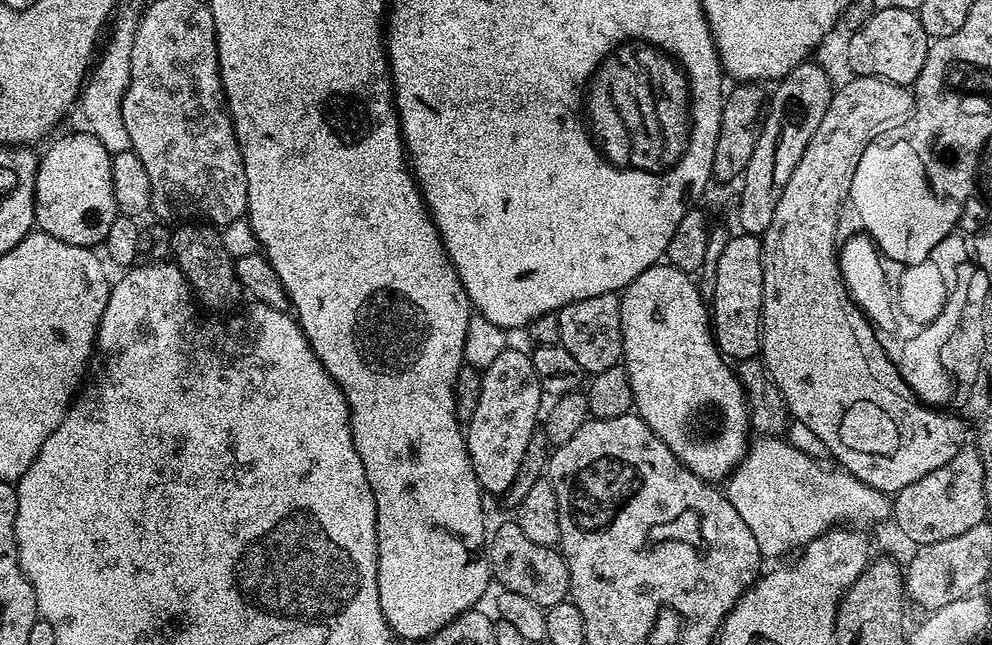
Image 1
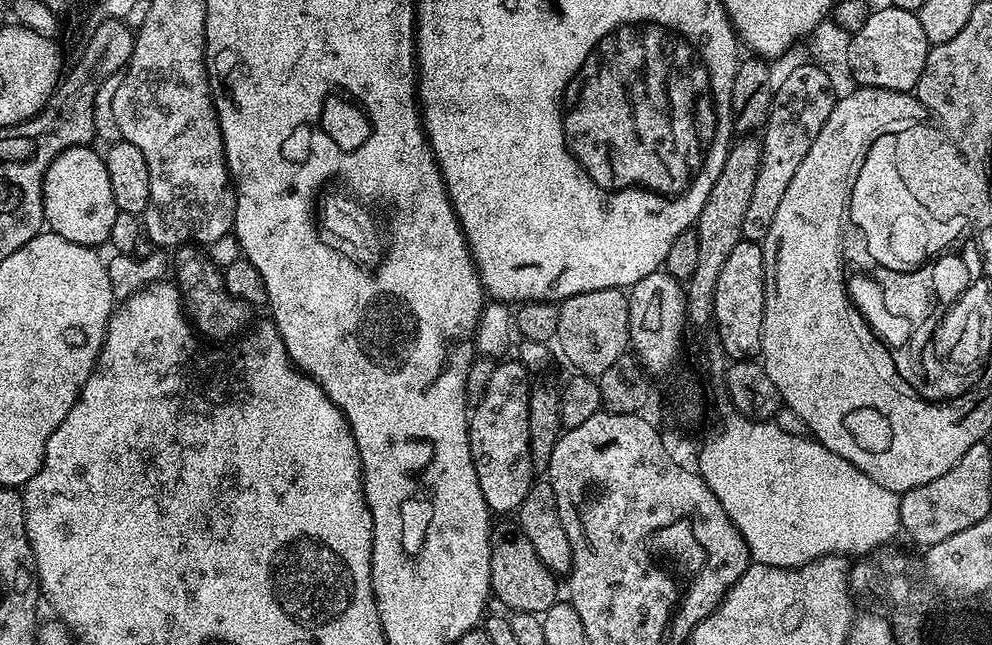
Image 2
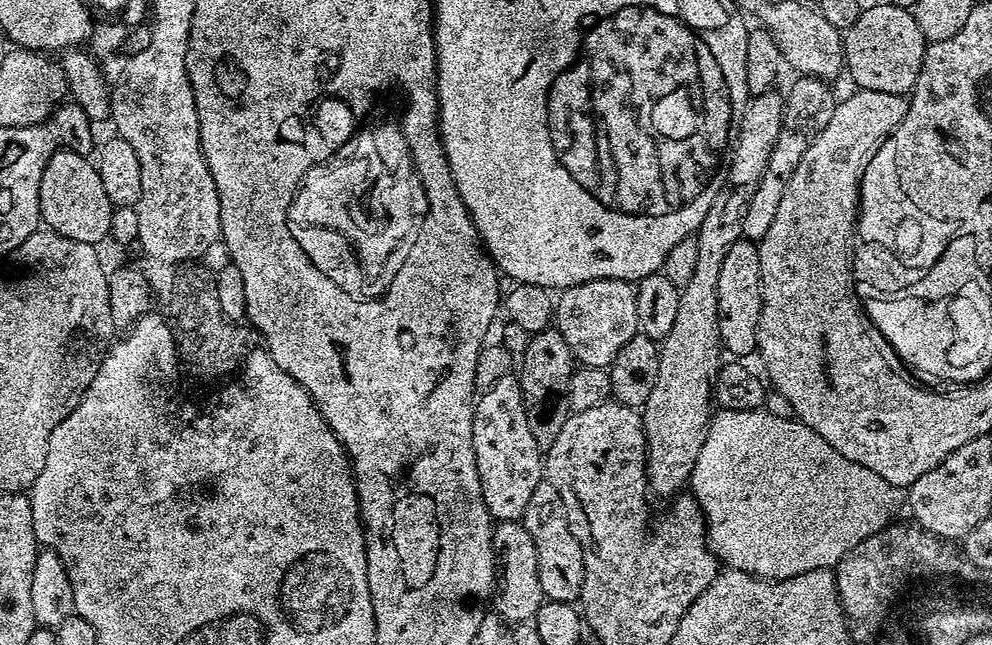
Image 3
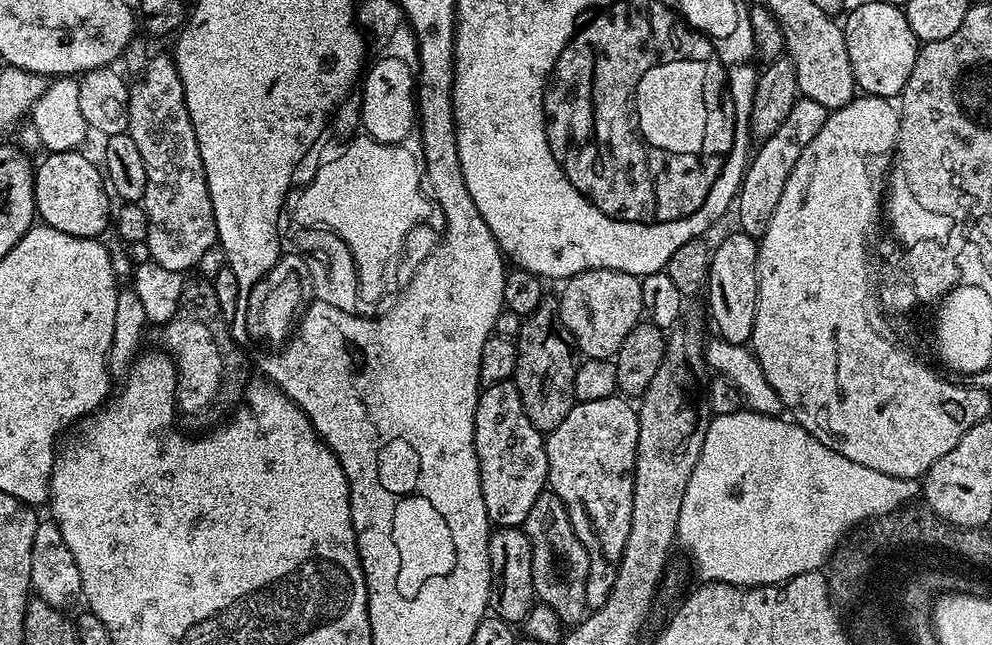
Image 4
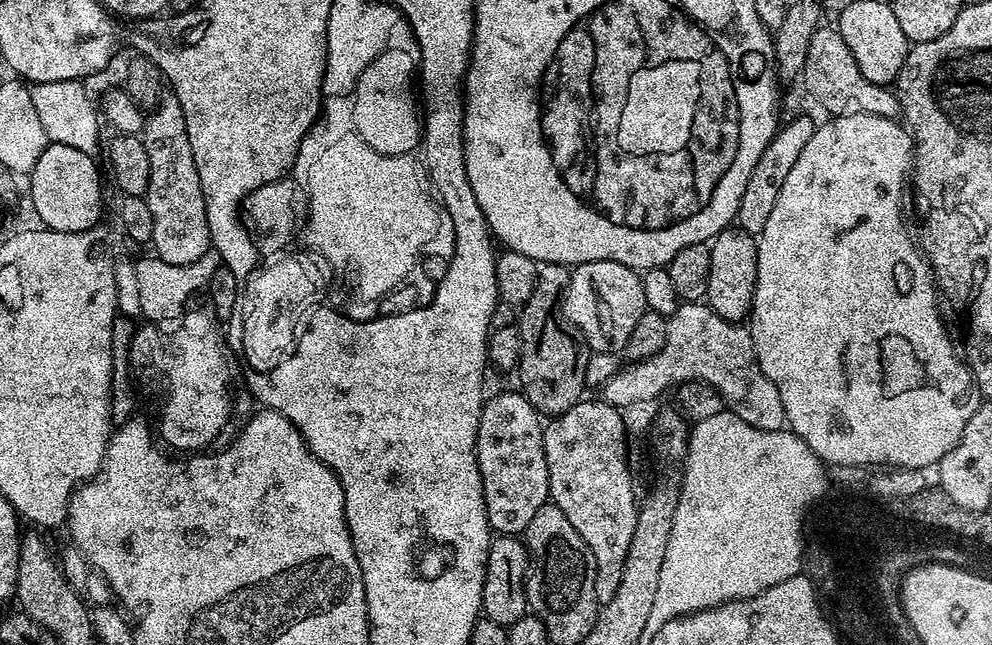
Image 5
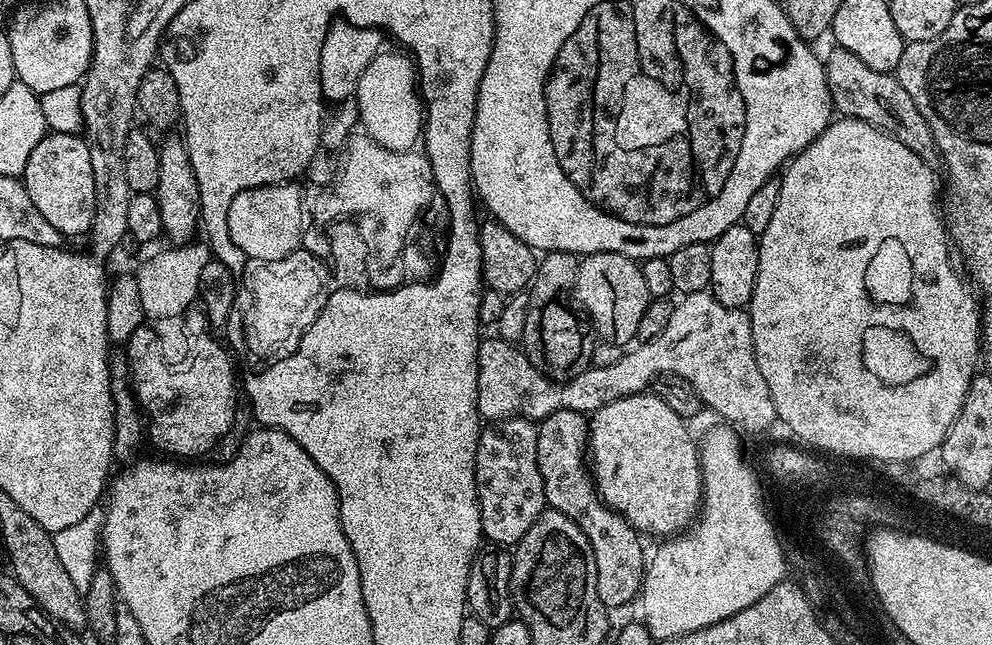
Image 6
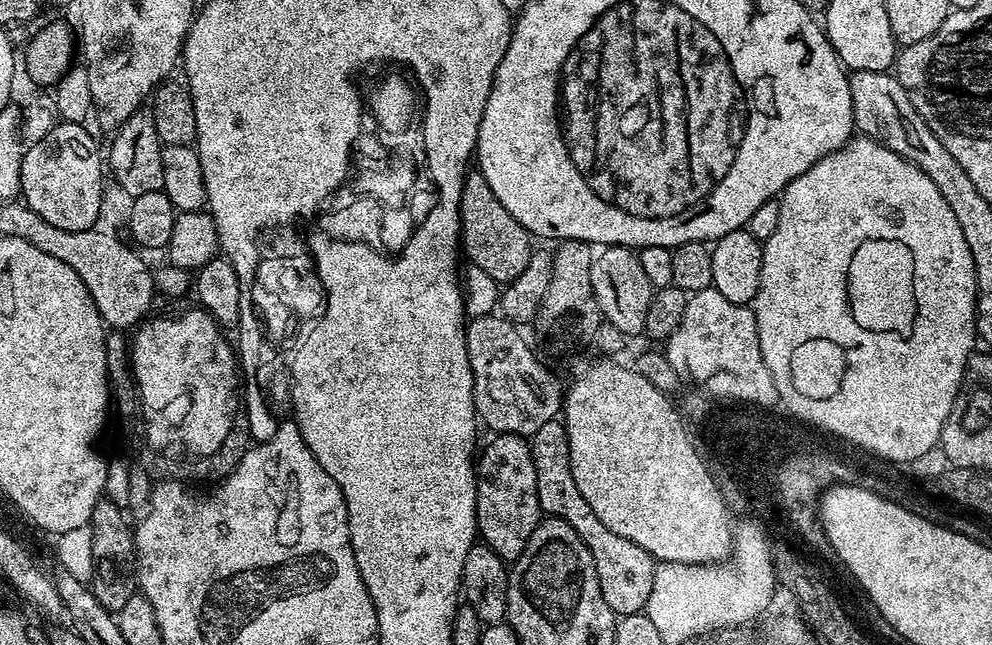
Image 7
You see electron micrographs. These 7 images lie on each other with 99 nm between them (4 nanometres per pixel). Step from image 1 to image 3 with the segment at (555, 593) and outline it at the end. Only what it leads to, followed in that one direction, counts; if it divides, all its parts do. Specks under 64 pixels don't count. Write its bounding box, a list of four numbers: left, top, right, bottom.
[492,520,545,622]

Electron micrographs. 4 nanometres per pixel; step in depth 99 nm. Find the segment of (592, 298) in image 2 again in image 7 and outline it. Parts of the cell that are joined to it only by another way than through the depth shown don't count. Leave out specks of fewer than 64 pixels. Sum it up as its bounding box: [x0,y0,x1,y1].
[590,247,654,337]

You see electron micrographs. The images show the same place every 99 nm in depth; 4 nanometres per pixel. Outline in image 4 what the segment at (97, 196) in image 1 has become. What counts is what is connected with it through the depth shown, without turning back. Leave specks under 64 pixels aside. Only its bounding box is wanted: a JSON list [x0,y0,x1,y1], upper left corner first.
[34,150,110,238]

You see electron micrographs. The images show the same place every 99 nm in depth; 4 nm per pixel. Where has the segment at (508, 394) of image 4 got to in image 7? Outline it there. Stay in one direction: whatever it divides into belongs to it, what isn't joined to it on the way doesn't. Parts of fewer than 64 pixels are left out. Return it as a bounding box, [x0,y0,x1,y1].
[476,432,540,562]

